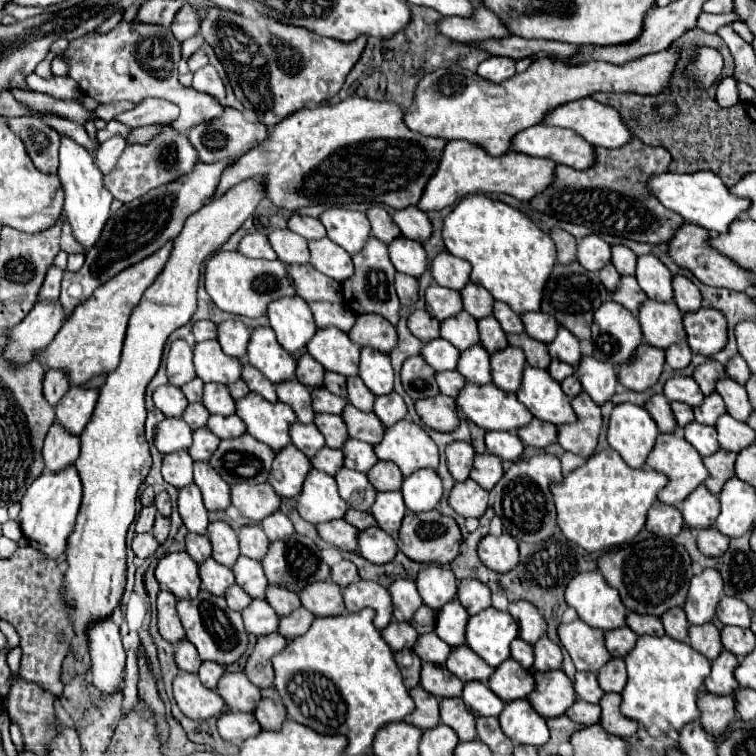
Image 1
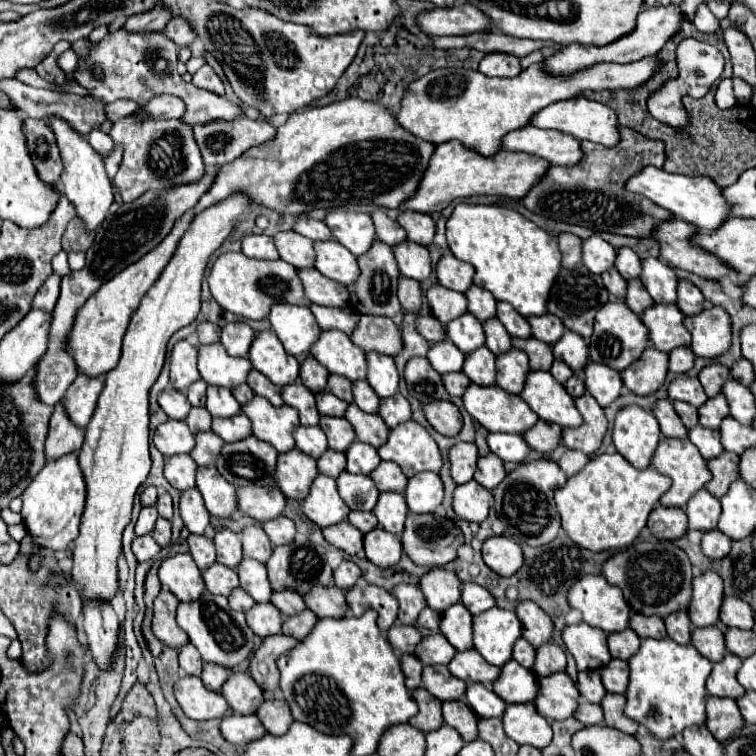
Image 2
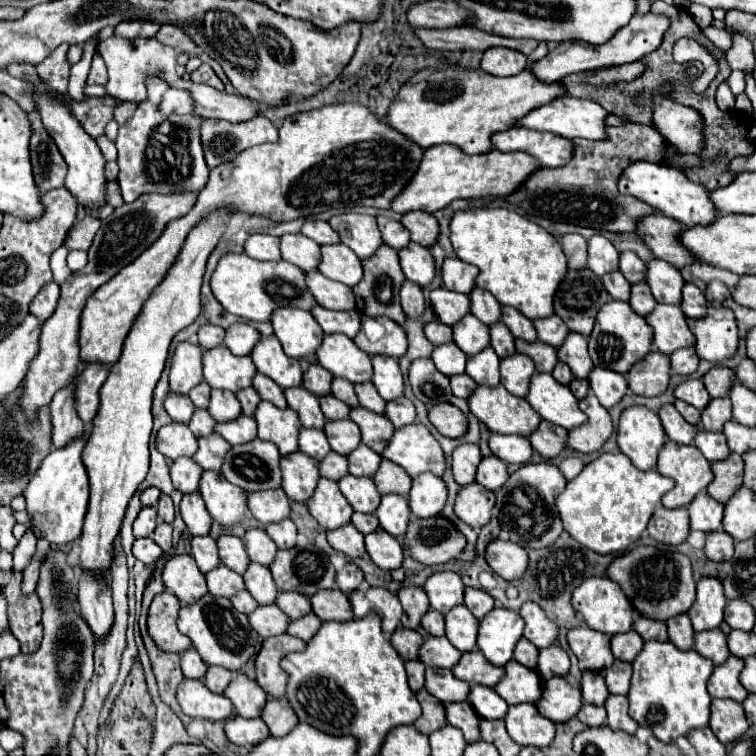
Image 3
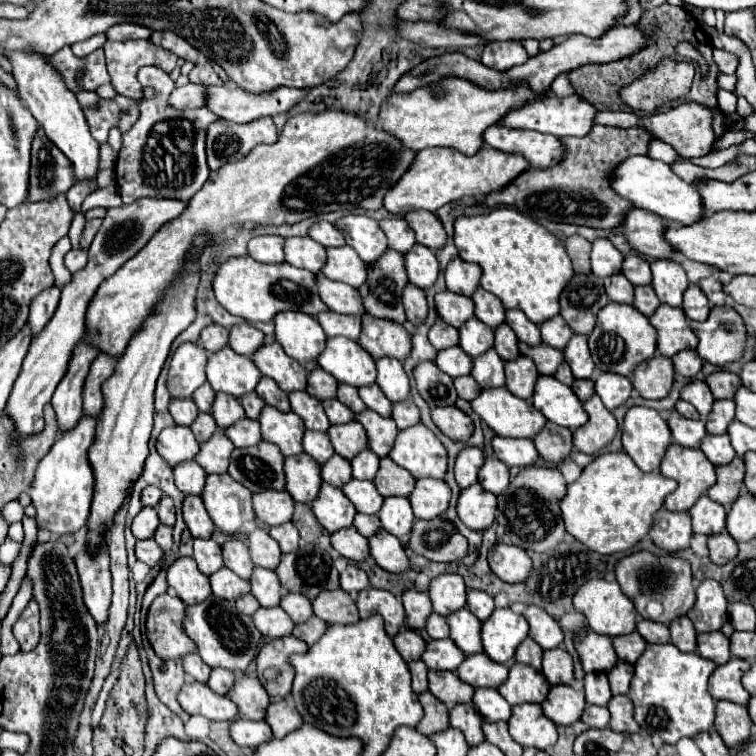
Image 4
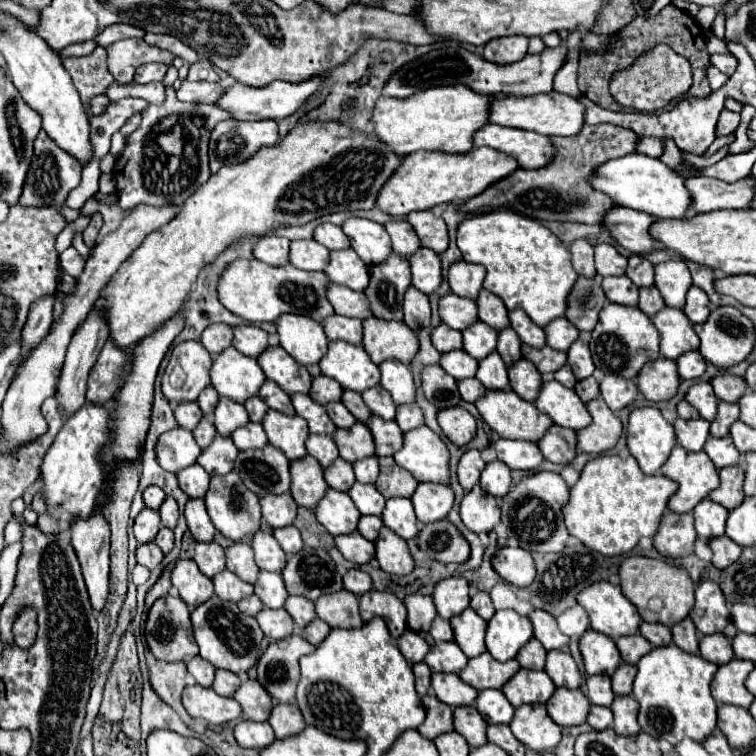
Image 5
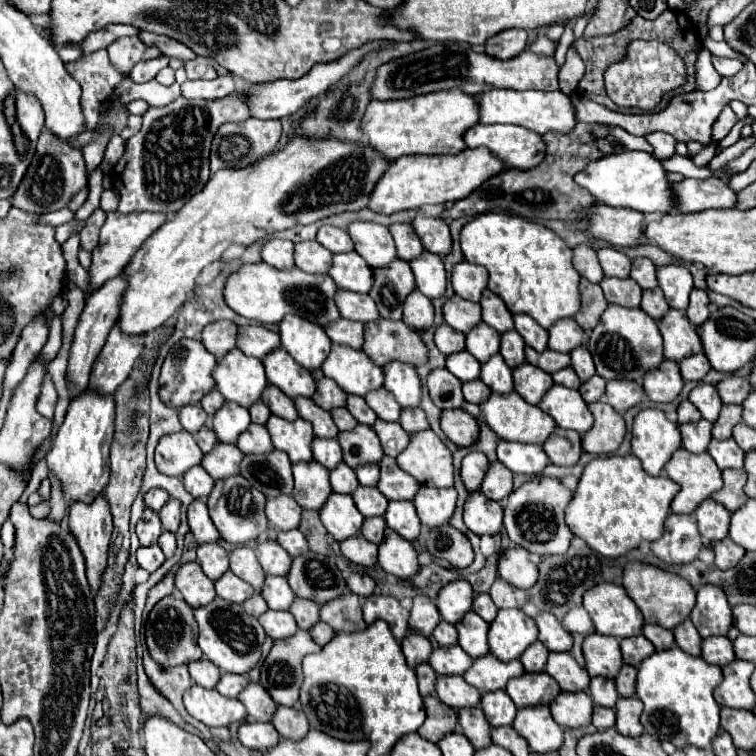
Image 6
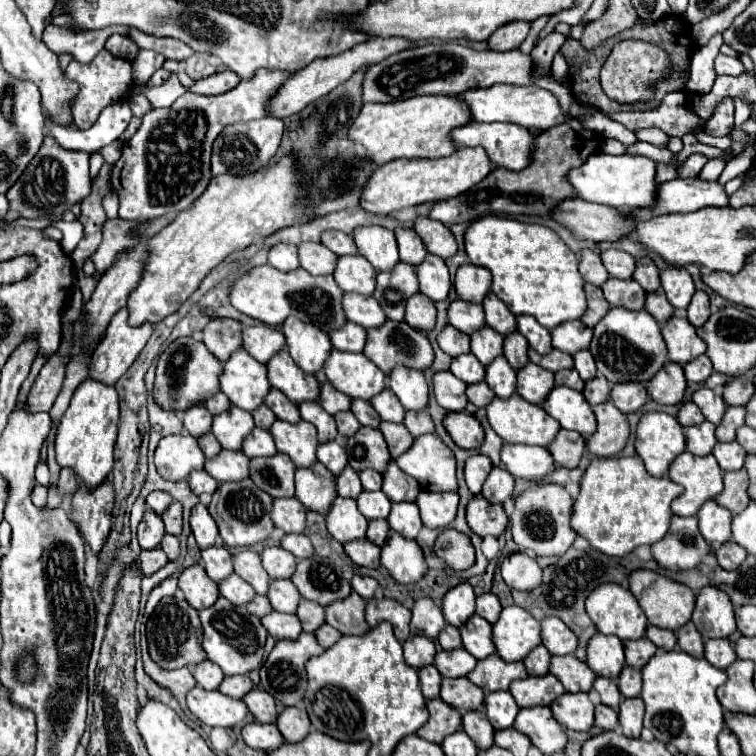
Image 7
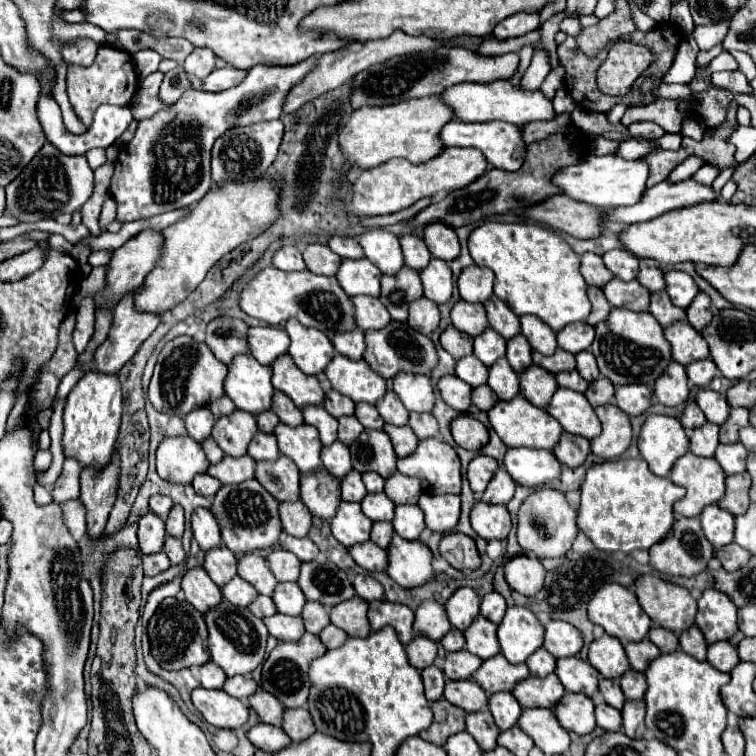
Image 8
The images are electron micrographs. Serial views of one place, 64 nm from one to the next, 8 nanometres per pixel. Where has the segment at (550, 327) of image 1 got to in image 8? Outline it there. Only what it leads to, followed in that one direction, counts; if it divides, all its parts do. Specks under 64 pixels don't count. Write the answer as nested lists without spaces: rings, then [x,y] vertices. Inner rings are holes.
[[[584,322],[568,324],[558,334],[558,346],[570,354],[578,354],[582,350],[588,350],[594,342],[594,328]]]

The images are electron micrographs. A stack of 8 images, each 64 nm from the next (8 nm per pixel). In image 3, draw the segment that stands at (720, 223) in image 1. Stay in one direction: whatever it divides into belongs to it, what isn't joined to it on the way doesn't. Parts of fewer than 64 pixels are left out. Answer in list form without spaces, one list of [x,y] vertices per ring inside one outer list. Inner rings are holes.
[[[646,160],[630,162],[618,180],[618,190],[620,190],[620,194],[634,196],[634,198],[646,202],[656,212],[660,212],[668,218],[674,218],[684,228],[692,228],[696,224],[706,226],[706,224],[714,222],[714,218],[716,218],[716,210],[708,198],[708,190],[700,184],[690,182],[678,168],[668,168],[664,162],[660,162],[660,164],[646,162]]]

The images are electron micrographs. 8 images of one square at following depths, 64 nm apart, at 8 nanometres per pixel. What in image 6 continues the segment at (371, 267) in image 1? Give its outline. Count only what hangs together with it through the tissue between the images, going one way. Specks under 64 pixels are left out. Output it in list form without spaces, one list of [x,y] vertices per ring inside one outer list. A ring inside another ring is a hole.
[[[396,258],[390,266],[374,270],[374,286],[370,296],[374,298],[382,318],[402,320],[402,302],[414,288],[410,264]]]

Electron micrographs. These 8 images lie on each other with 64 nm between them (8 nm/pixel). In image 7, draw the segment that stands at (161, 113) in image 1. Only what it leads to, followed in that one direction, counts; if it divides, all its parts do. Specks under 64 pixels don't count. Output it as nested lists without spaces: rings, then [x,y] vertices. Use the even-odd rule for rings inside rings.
[[[224,70],[224,72],[212,74],[210,78],[198,80],[190,90],[196,94],[224,94],[224,92],[232,90],[238,82],[240,82],[240,78],[232,70]]]

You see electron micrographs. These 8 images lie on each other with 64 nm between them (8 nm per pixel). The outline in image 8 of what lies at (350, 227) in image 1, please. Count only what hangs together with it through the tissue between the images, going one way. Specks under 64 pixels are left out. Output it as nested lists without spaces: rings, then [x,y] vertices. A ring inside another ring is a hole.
[[[368,230],[358,236],[366,258],[382,270],[382,274],[394,276],[404,266],[404,254],[400,250],[400,240],[386,230]]]

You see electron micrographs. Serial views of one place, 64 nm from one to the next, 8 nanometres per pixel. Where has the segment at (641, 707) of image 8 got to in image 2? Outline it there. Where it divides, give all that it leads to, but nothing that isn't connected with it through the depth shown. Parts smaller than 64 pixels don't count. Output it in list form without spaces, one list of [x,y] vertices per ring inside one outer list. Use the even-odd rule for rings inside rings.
[[[606,694],[606,698],[602,700],[606,726],[622,730],[624,734],[636,734],[638,722],[634,722],[632,718],[626,718],[624,706],[626,706],[626,698],[622,694]]]

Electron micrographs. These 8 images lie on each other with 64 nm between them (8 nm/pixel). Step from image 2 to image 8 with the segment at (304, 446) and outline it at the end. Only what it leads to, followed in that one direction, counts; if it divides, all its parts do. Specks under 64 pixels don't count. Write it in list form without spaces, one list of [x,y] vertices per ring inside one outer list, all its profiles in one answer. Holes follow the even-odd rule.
[[[338,440],[330,446],[324,446],[322,448],[322,464],[334,478],[342,480],[352,470],[352,458],[350,458],[348,446],[344,446]]]

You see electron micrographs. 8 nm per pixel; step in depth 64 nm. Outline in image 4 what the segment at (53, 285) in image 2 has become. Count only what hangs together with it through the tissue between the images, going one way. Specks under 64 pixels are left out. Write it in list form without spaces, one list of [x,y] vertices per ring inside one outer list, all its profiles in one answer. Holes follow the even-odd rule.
[[[56,286],[44,290],[42,294],[38,294],[38,298],[34,298],[34,302],[30,304],[30,318],[28,318],[28,326],[30,330],[34,330],[34,336],[40,334],[40,330],[46,328],[46,324],[50,322],[50,318],[56,312],[58,300],[60,300],[60,288]]]

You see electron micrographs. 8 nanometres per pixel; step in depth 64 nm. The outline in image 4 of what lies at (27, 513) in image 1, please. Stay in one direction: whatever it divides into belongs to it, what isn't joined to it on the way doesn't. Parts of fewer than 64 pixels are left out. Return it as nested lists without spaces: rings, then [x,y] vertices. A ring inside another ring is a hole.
[[[82,414],[78,426],[74,426],[74,430],[66,430],[66,434],[60,434],[50,452],[38,464],[36,478],[30,488],[32,504],[36,506],[36,522],[38,526],[44,526],[58,536],[78,532],[86,526],[90,518],[90,504],[94,496],[94,470],[88,460],[88,450],[96,438],[96,426],[98,418],[86,418]]]

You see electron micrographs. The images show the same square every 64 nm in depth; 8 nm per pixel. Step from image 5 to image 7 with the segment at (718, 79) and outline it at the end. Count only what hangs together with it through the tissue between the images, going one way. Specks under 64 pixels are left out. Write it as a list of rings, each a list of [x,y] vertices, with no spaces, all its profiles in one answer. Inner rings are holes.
[[[714,36],[706,46],[696,48],[692,62],[690,62],[690,70],[692,76],[686,82],[688,92],[692,94],[706,94],[712,90],[716,72],[714,72],[714,58],[720,54],[720,46],[722,46],[722,36]]]

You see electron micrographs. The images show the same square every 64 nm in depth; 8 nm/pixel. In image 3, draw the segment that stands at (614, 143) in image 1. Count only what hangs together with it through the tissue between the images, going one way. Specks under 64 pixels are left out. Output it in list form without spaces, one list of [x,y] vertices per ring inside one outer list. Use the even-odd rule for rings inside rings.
[[[560,96],[540,108],[530,110],[514,126],[524,126],[530,130],[540,130],[540,132],[554,132],[554,134],[568,138],[568,140],[572,140],[572,138],[596,140],[596,138],[604,138],[604,118],[606,116],[608,116],[606,110],[592,100],[580,100],[574,96]]]

